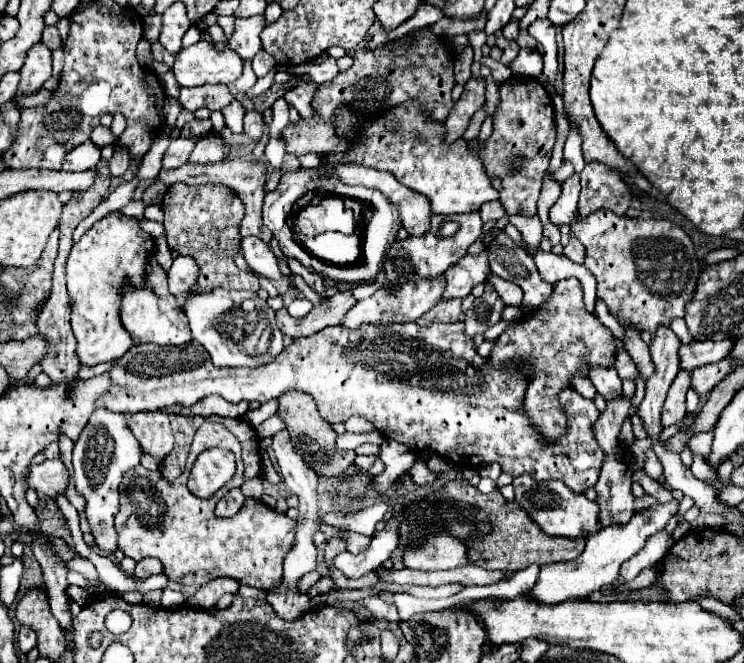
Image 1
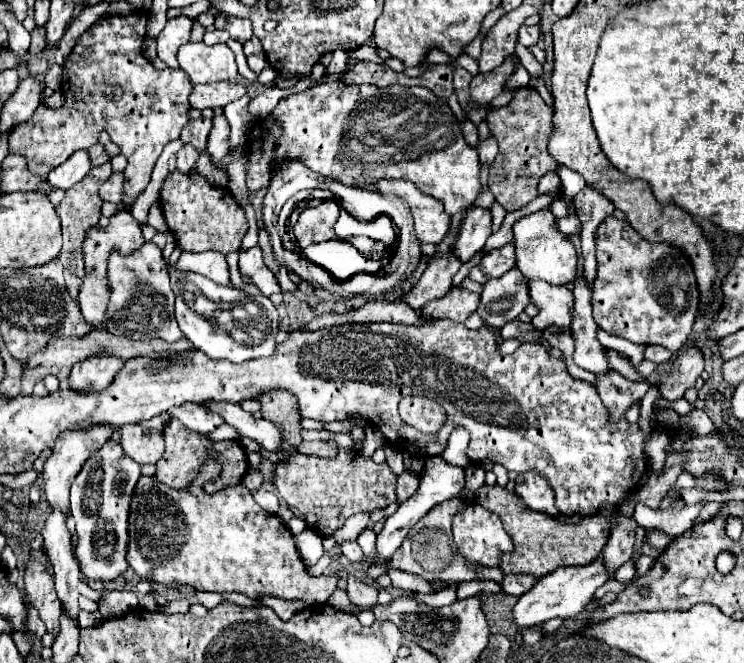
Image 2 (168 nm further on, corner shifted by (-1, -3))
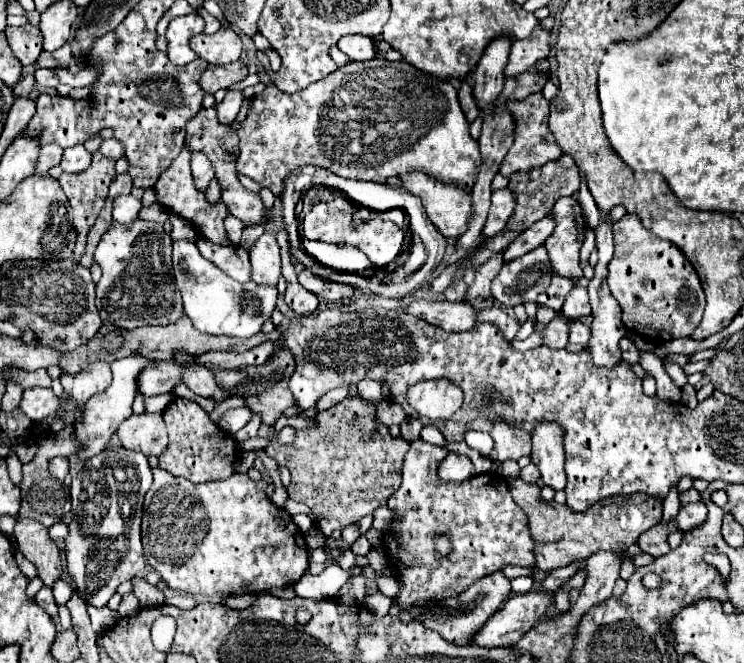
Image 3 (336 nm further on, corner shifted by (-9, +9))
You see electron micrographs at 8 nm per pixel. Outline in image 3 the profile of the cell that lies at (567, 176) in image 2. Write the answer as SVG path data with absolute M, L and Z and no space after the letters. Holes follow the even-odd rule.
M582 178L582 184L580 184L580 190L578 190L578 202L582 204L582 210L584 210L584 216L586 216L586 224L590 228L596 228L598 226L598 220L600 220L600 212L598 212L598 206L594 204L594 198L590 196L590 190Z

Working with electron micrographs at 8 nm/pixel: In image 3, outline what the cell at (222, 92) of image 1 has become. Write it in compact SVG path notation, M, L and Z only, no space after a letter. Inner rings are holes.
M242 60L222 64L222 66L208 66L202 72L200 88L206 94L214 94L220 88L230 88L236 82L242 82L248 76L248 66Z

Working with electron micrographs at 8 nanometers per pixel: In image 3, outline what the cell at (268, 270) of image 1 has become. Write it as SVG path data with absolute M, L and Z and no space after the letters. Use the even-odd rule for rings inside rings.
M264 232L254 246L250 248L250 264L252 264L252 280L258 284L276 286L280 278L280 252L276 238Z

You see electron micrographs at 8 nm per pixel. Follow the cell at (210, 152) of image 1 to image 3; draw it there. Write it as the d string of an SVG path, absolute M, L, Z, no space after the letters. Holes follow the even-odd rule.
M226 92L226 98L216 106L218 110L218 122L220 124L232 124L240 112L244 96L240 92Z

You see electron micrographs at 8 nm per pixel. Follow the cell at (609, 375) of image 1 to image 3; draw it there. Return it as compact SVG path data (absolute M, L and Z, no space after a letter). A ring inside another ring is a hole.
M574 322L570 326L570 342L574 344L580 344L580 346L586 346L590 342L590 328L586 324L580 324L580 322Z

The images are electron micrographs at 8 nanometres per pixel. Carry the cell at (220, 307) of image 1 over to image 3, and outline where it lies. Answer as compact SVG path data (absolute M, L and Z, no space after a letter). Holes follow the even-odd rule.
M174 242L174 280L178 290L182 292L184 312L192 320L194 328L206 334L222 334L222 336L238 336L242 340L256 336L262 332L266 320L270 320L272 310L276 308L278 290L274 286L238 282L226 276L218 266L200 256L194 242Z

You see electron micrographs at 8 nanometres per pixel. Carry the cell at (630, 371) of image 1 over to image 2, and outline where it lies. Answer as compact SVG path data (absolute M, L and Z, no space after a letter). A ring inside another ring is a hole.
M542 208L542 210L518 220L514 224L514 244L518 248L516 266L526 278L544 280L552 285L563 285L570 280L570 274L574 274L572 260L577 260L575 247L568 240L568 236L558 230L556 216L550 212L550 208Z

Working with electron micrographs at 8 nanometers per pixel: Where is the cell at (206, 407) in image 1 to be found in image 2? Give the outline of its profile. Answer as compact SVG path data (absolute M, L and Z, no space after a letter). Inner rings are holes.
M182 404L168 410L170 416L178 418L182 424L186 424L190 430L206 434L214 431L224 420L222 416L214 416L210 410L206 410L202 404Z

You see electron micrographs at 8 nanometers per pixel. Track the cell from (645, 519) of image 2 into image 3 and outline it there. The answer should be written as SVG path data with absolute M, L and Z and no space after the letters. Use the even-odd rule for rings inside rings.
M674 518L672 520L660 520L658 524L654 524L654 528L648 528L638 538L640 550L646 552L646 554L652 554L654 558L664 556L670 550L668 542L666 542L666 538L668 538L670 532L678 532L678 528L674 528Z

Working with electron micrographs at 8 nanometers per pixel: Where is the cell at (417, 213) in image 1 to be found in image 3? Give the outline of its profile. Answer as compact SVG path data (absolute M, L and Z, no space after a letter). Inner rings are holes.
M408 172L400 178L402 186L422 200L426 216L446 238L458 238L466 232L466 222L472 214L468 192L460 190L456 184L438 182L424 172Z

